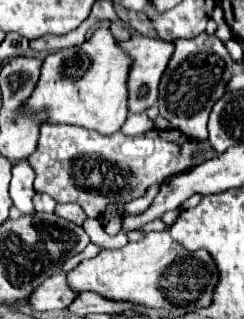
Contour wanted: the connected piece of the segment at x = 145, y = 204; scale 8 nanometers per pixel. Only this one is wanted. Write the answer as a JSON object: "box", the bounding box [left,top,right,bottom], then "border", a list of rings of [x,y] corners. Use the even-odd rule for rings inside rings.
{"box":[122,187,159,216],"border":[[[150,187],[143,197],[126,203],[122,216],[136,215],[144,212],[152,204],[158,192],[159,187]]]}

